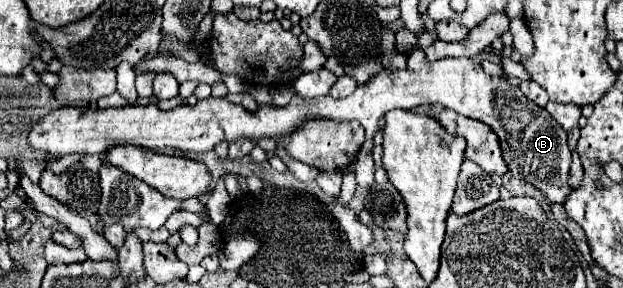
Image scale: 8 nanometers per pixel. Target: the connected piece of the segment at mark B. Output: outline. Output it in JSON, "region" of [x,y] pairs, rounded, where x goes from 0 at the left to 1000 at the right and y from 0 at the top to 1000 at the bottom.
{"region":[[[669,156],[657,191],[657,226],[650,240],[615,240],[596,267],[586,295],[576,295],[563,337],[535,344],[531,330],[490,344],[474,330],[457,372],[438,365],[438,316],[429,295],[406,295],[406,344],[413,351],[413,385],[396,385],[390,365],[377,365],[361,337],[323,344],[313,372],[291,365],[274,385],[258,385],[252,365],[233,372],[98,372],[85,378],[79,399],[66,406],[56,441],[43,462],[43,497],[50,517],[66,524],[79,552],[98,552],[114,531],[149,538],[165,531],[178,503],[210,497],[246,524],[287,517],[294,531],[332,531],[345,517],[355,490],[374,497],[380,483],[435,483],[461,476],[486,441],[486,427],[502,413],[531,413],[544,427],[576,420],[589,476],[602,476],[608,455],[608,420],[618,392],[631,378],[663,378],[679,358],[705,358],[727,378],[746,406],[782,427],[804,483],[807,552],[823,615],[859,642],[878,670],[884,705],[907,705],[917,670],[910,642],[917,524],[910,503],[910,462],[900,434],[865,365],[856,365],[839,337],[839,323],[804,267],[782,260],[766,205],[746,198],[714,198],[705,212],[685,212],[679,170]]]}

